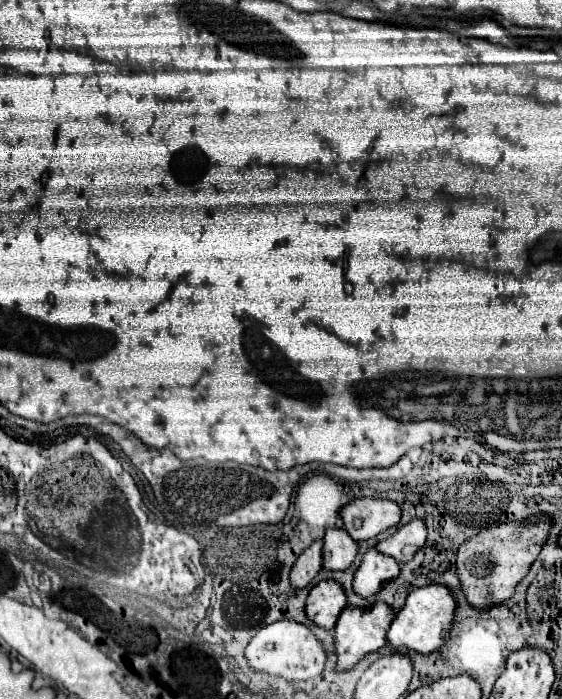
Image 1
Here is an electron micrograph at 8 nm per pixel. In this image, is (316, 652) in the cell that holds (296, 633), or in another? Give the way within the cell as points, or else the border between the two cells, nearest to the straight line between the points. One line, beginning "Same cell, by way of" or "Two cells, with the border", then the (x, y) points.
Same cell, by way of (305, 644)

